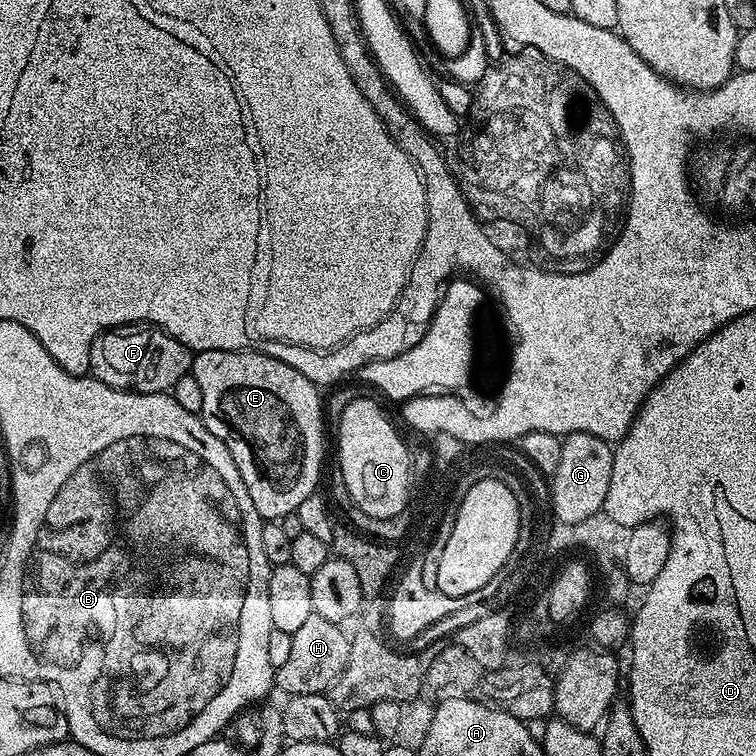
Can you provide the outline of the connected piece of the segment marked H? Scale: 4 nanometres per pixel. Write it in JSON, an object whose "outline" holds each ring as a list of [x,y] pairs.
{"outline":[[[312,615],[306,618],[299,630],[292,632],[290,655],[286,663],[274,672],[274,684],[284,691],[285,697],[302,694],[327,693],[332,683],[346,670],[346,662],[350,658],[350,636],[341,625],[330,622],[330,618]]]}

